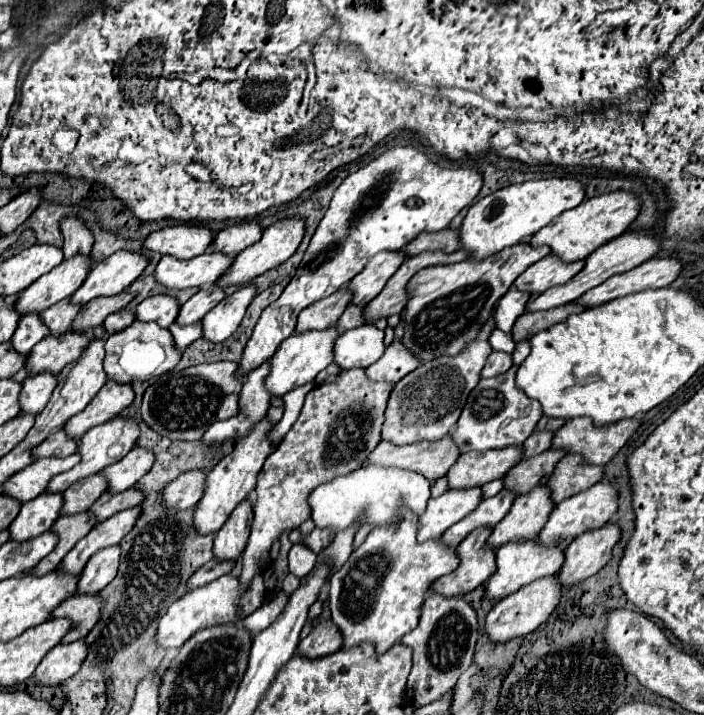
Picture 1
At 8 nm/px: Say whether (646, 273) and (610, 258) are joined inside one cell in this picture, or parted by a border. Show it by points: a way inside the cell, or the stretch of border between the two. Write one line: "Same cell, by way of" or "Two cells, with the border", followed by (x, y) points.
Two cells, with the border (588, 291), (597, 287), (600, 283), (604, 283), (612, 275), (630, 271), (630, 269), (634, 269), (634, 267), (645, 263), (648, 259), (657, 256)

